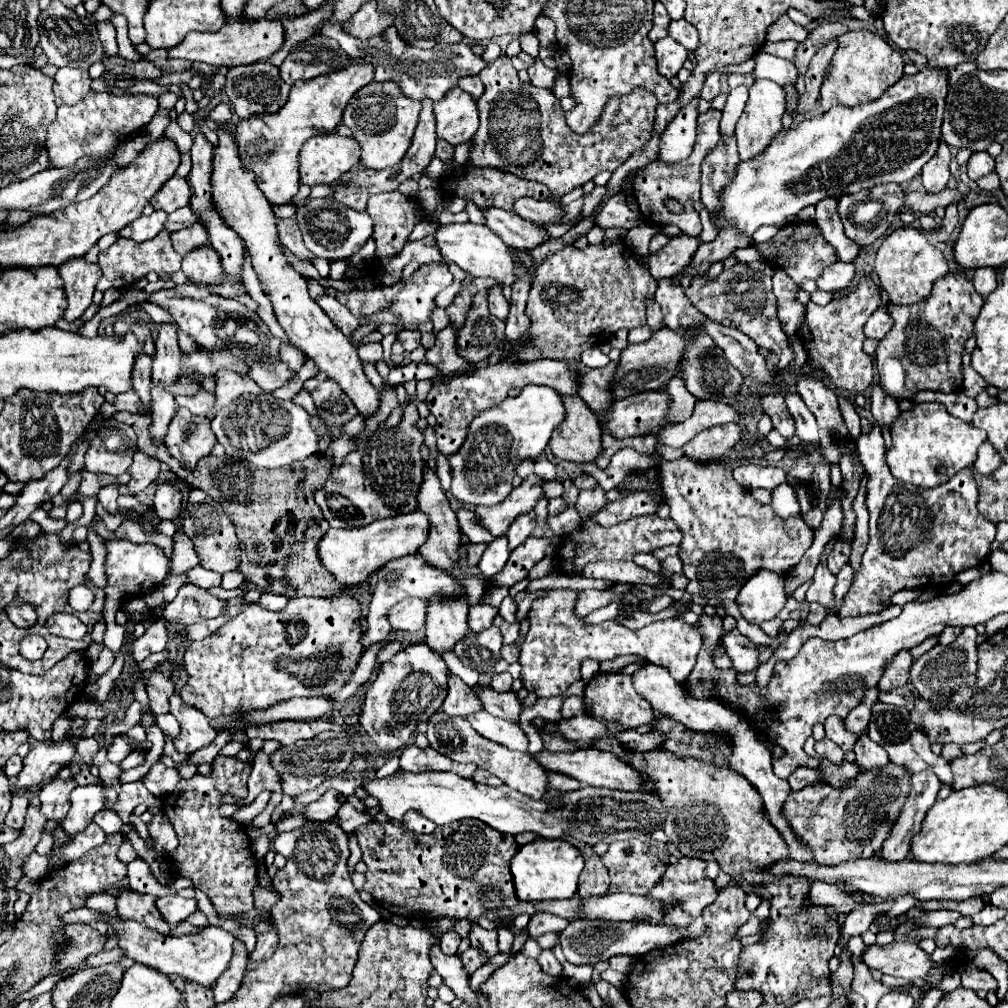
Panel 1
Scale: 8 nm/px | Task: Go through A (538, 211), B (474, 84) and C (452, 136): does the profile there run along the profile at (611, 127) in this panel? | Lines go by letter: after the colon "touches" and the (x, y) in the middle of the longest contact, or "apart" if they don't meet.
A: touches (553, 203)
B: touches (483, 87)
C: touches (478, 120)

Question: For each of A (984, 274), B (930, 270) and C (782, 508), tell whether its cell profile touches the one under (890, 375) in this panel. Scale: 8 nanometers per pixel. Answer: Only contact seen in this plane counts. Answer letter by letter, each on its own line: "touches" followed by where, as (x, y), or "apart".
A: touches (975, 288)
B: touches (922, 299)
C: apart

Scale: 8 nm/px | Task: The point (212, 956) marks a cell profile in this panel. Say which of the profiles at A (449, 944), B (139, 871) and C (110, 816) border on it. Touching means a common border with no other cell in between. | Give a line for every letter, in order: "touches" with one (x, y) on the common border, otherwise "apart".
A: apart
B: apart
C: apart

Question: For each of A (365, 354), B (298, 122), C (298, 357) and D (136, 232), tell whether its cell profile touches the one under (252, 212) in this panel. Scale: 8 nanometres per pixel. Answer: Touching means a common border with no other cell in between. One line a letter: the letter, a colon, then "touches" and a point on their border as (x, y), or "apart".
A: touches (359, 356)
B: touches (250, 169)
C: touches (301, 349)
D: apart

